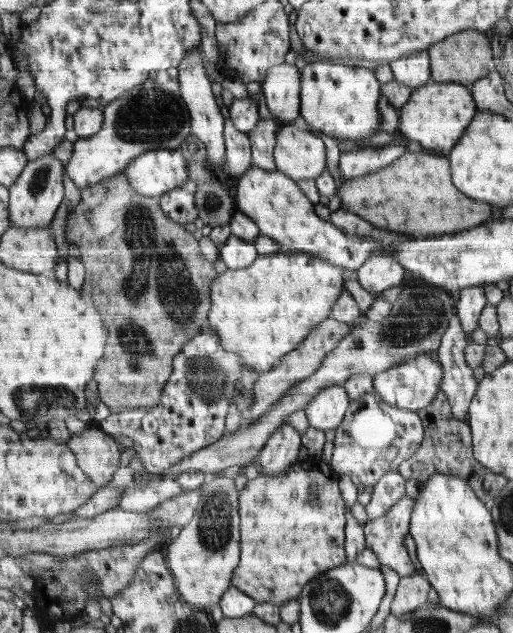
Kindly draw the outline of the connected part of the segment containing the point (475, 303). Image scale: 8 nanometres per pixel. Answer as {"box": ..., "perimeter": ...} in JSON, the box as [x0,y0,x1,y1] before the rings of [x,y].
{"box":[455,286,486,344],"perimeter":[[[484,286],[465,287],[457,291],[455,310],[457,319],[461,324],[461,330],[465,334],[465,342],[469,344],[470,334],[478,327],[478,317],[486,306]]]}

